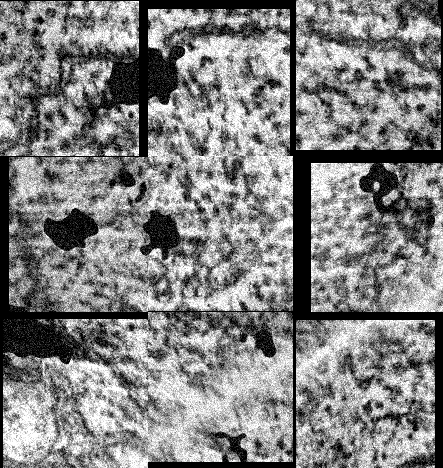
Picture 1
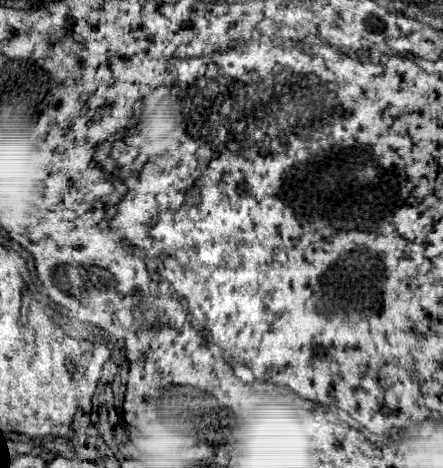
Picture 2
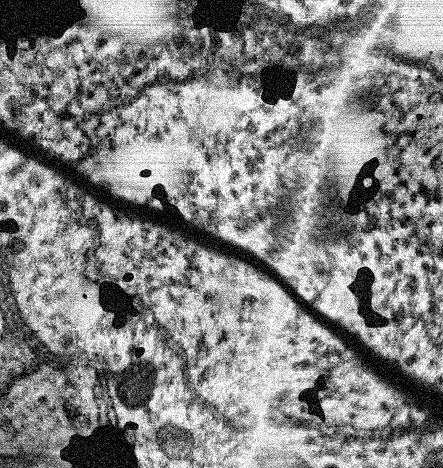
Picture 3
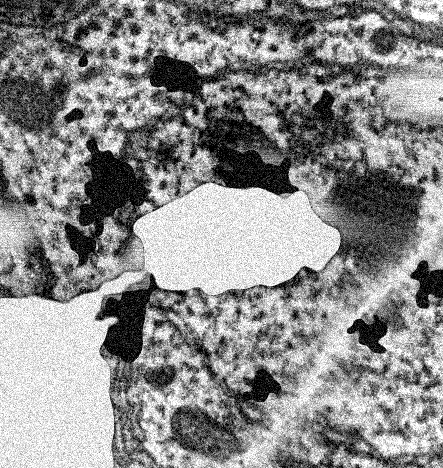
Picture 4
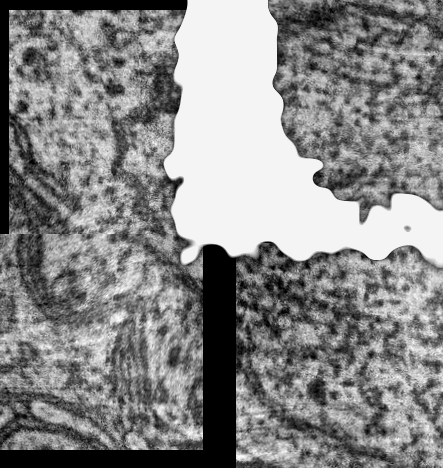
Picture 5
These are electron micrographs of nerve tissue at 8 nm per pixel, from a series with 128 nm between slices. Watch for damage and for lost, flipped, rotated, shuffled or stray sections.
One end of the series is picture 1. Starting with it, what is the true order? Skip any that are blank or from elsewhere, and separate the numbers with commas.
1, 5, 3, 4, 2

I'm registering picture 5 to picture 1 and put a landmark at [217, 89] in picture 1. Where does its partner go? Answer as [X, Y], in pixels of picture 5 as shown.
[370, 59]

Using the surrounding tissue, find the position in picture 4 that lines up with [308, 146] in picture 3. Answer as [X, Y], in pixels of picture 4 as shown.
[393, 140]

